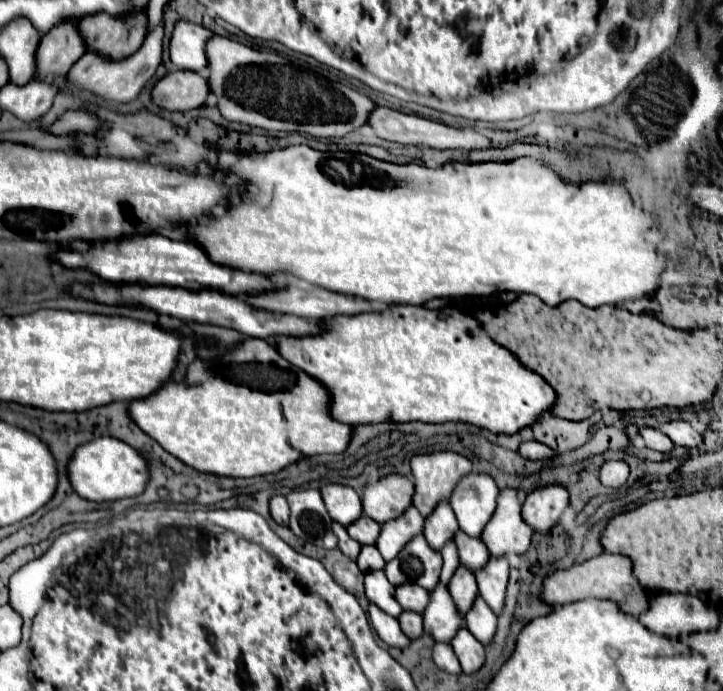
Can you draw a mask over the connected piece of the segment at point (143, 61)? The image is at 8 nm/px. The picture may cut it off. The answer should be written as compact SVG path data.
M163 21L157 25L153 33L149 33L143 41L143 45L131 55L121 61L107 59L95 51L87 51L67 73L67 79L87 91L93 91L95 95L101 95L109 101L131 101L139 95L139 91L145 87L145 83L155 75L163 55Z

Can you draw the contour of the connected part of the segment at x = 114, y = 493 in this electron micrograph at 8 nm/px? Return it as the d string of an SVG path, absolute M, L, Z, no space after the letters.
M99 437L97 441L81 445L81 449L77 449L77 453L67 463L67 477L79 497L95 503L139 495L149 481L145 459L133 447L113 437Z

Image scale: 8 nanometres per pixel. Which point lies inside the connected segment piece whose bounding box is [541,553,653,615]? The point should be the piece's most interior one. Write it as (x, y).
(607, 576)

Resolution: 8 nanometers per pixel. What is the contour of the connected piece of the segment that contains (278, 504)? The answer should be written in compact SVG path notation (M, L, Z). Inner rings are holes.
M273 495L269 501L269 511L275 523L279 525L287 525L289 523L289 505L285 501L283 495Z

